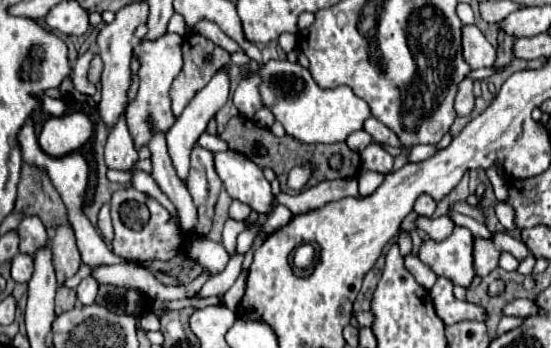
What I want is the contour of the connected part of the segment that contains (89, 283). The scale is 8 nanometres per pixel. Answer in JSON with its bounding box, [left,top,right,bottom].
[75,276,97,304]

